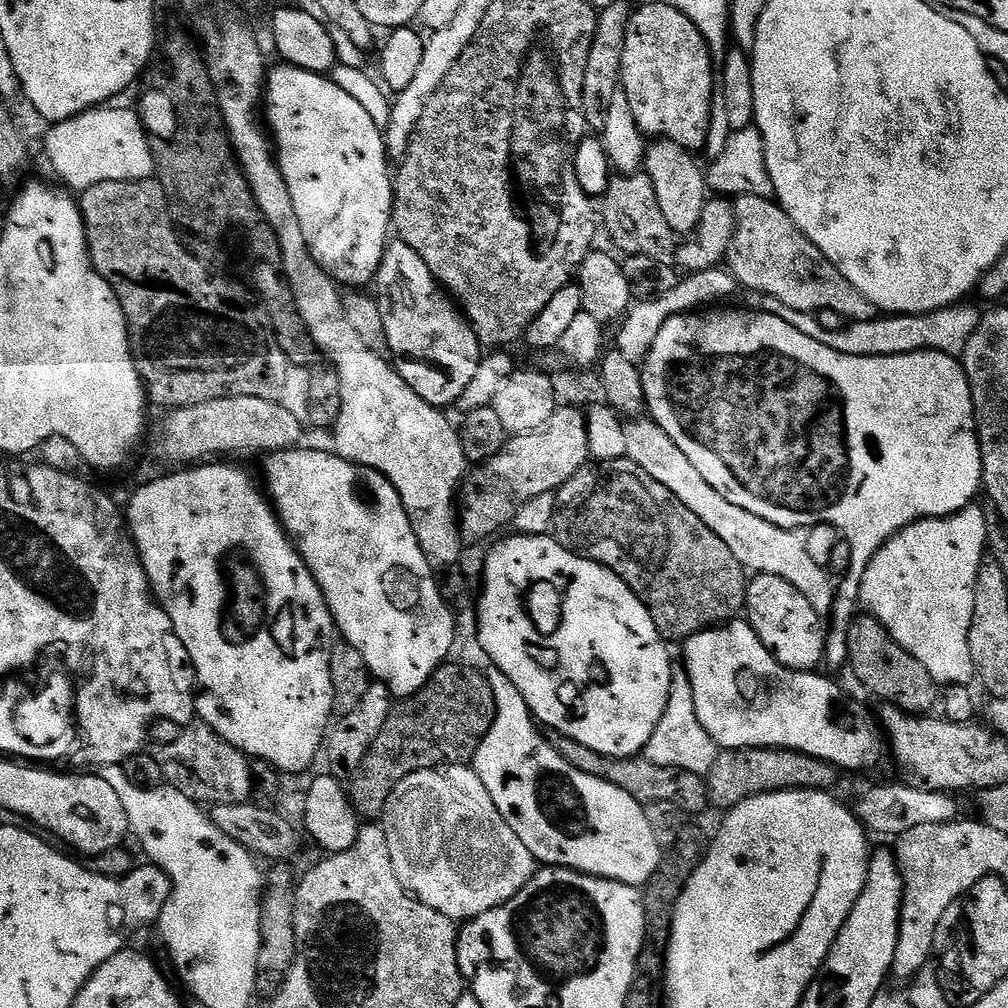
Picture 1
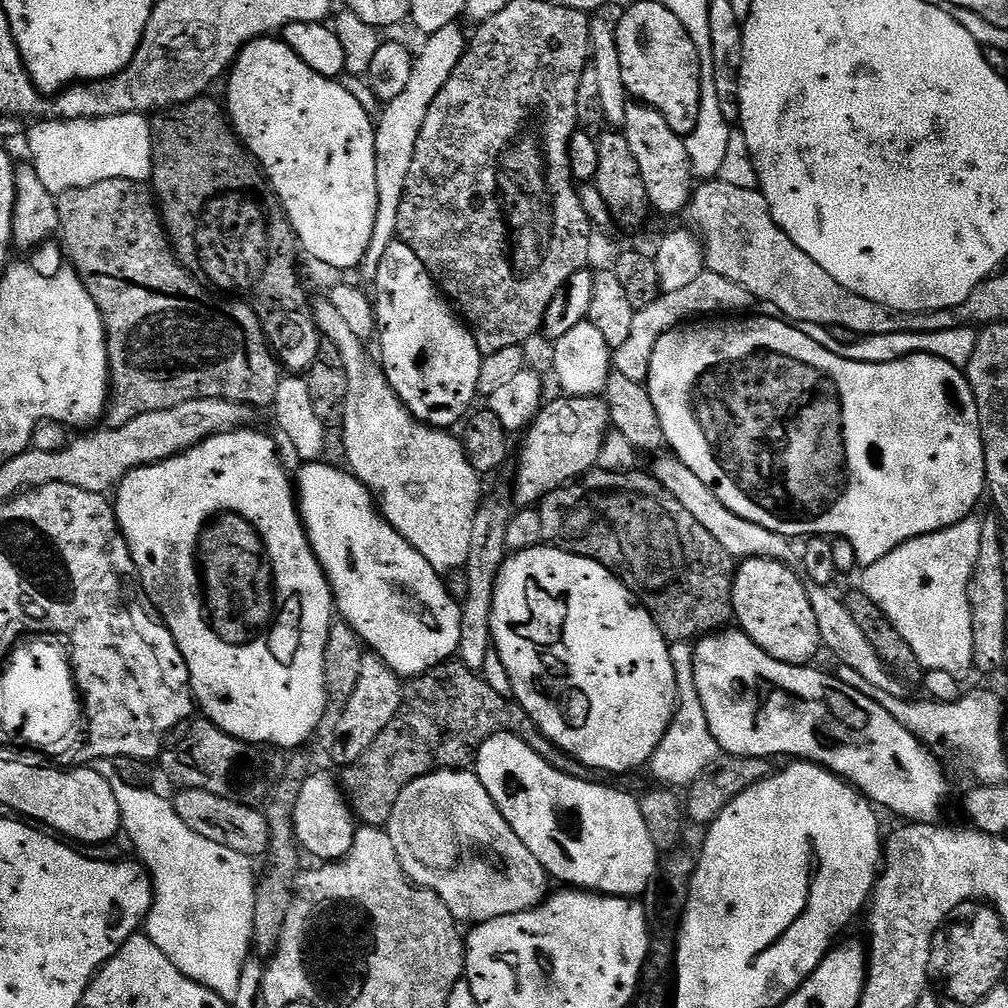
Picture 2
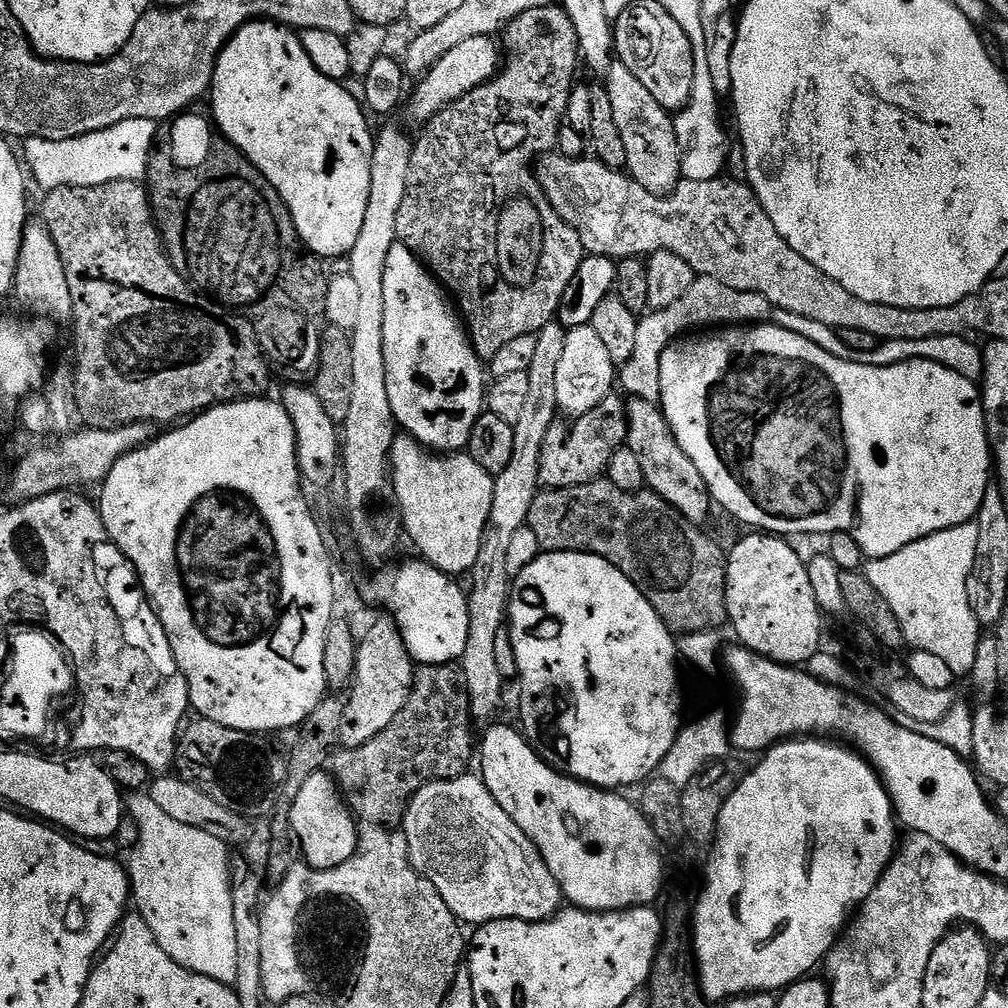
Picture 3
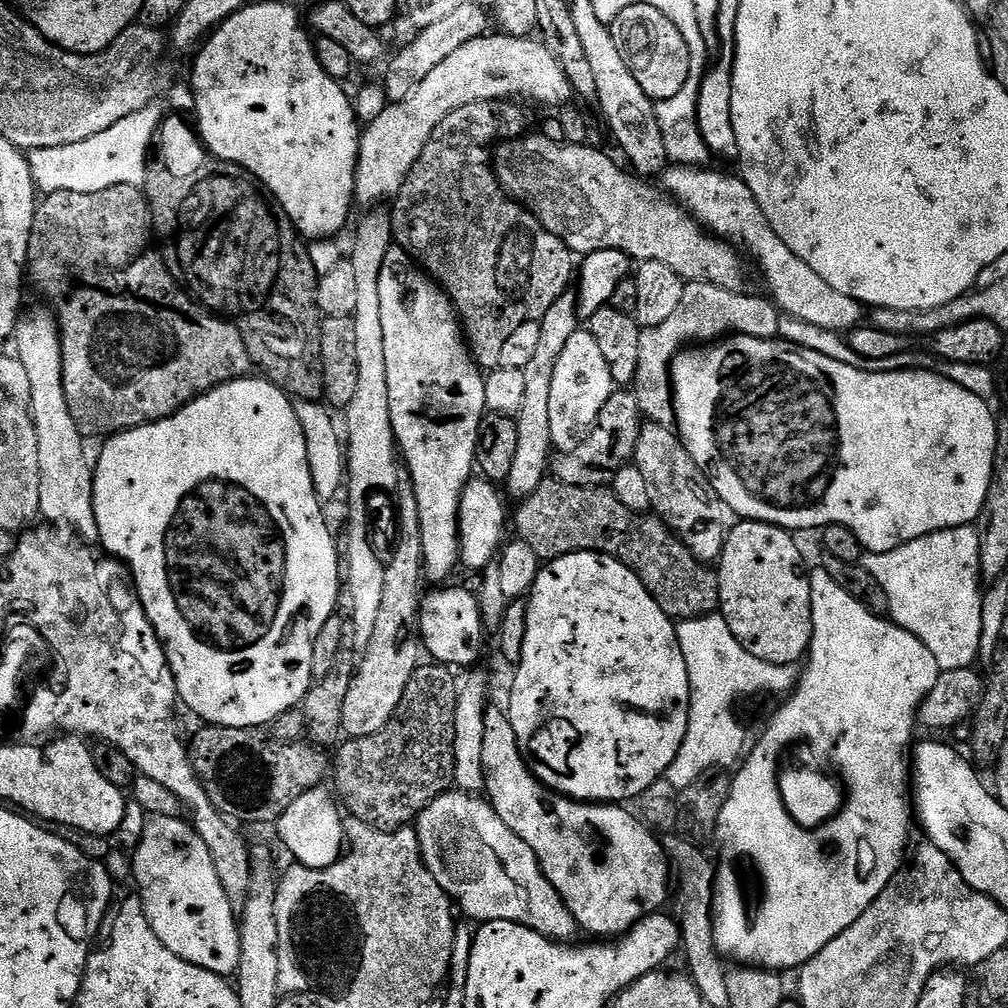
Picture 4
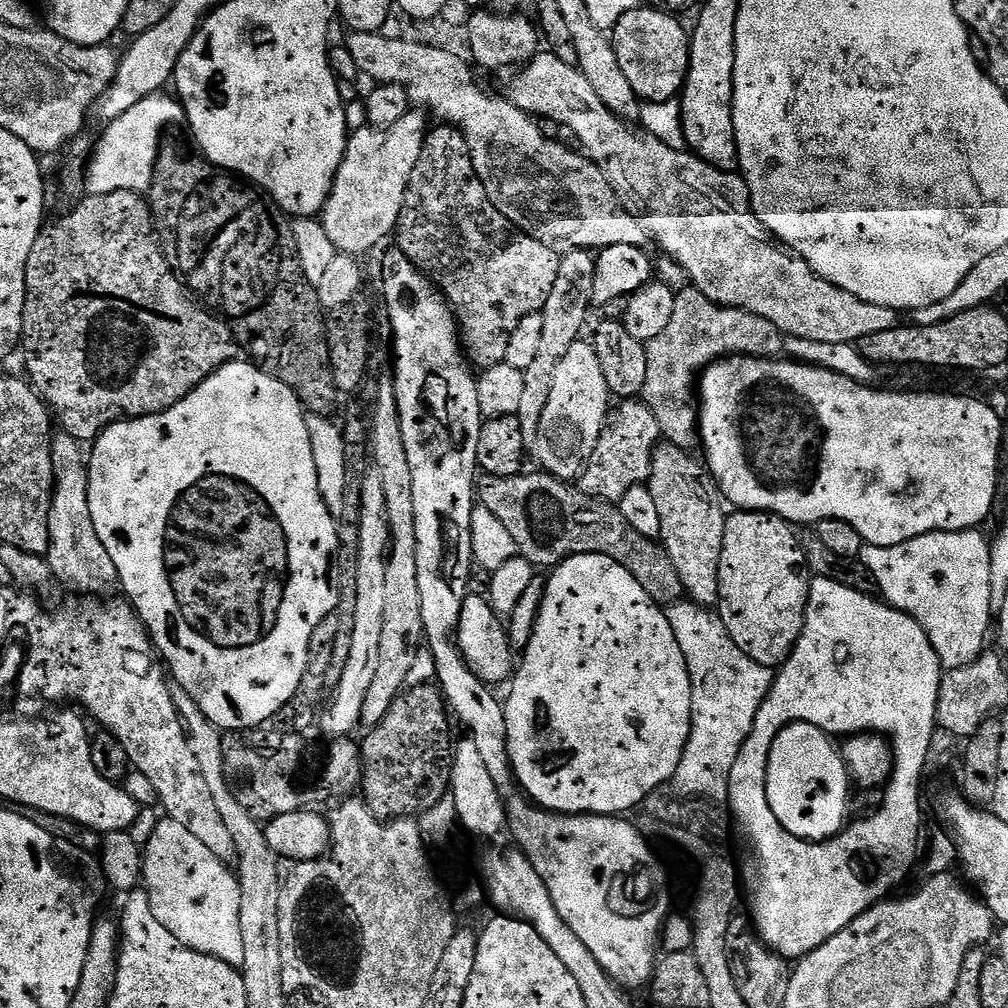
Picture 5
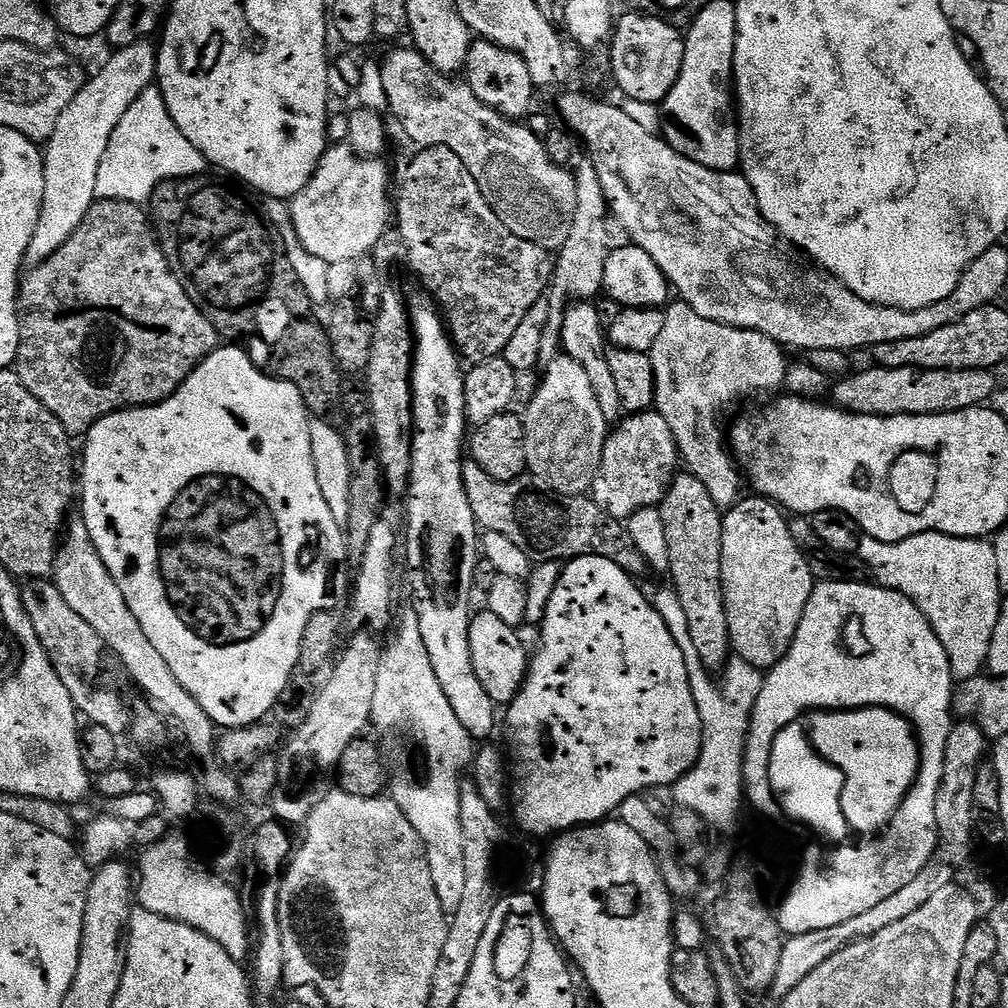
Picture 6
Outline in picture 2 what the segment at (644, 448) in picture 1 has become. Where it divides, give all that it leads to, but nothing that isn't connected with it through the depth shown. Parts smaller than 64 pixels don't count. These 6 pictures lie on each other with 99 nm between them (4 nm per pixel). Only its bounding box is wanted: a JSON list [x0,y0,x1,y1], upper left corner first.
[654,455,906,698]

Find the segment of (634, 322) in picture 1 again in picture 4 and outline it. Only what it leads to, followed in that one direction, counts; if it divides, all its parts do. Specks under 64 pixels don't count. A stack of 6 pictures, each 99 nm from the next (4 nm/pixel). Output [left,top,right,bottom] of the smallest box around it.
[630,283,782,428]

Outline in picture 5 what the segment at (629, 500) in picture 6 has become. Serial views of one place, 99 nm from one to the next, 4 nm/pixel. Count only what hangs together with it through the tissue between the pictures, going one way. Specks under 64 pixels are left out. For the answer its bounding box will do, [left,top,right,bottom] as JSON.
[578,399,661,502]

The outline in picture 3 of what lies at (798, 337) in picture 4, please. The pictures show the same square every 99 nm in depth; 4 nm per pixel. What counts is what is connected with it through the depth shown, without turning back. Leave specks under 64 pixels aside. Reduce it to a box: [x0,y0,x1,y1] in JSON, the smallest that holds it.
[770,308,984,381]

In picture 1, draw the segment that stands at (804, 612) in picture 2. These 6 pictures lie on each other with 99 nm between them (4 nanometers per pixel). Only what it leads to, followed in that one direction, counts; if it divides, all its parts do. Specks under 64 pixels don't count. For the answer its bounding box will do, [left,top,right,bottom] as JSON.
[746,575,825,672]

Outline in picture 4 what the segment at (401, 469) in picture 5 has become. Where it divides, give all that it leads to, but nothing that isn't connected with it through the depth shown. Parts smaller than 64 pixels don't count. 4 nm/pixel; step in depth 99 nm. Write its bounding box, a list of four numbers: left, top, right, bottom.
[342,486,426,738]

